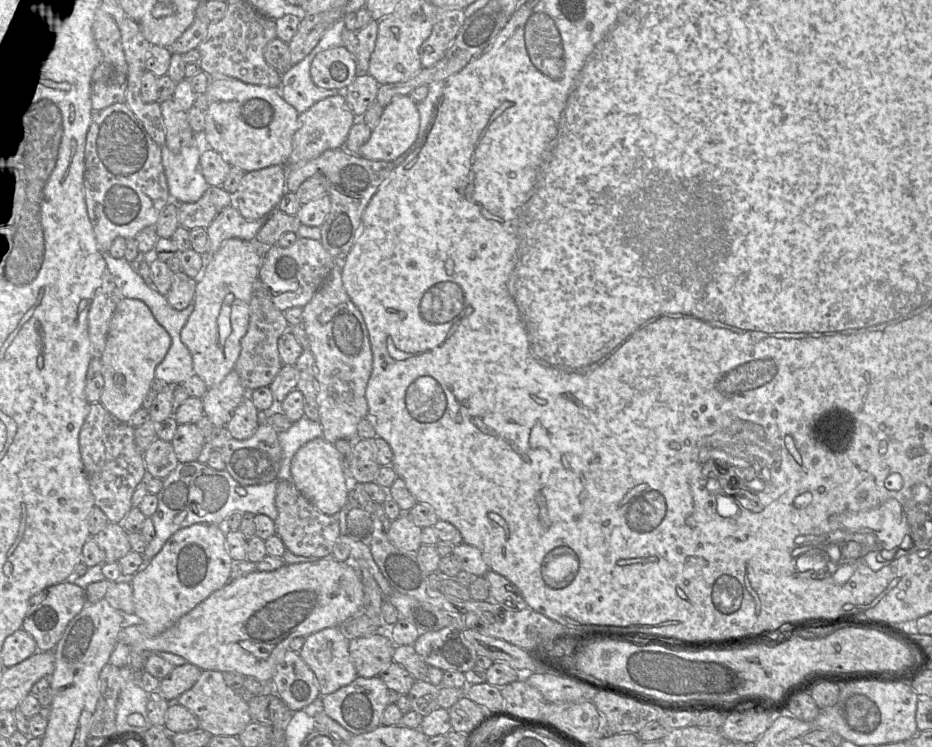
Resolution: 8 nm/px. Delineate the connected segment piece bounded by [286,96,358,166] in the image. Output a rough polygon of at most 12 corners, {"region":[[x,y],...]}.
{"region":[[343,96],[299,115],[286,166],[344,148],[357,119]]}

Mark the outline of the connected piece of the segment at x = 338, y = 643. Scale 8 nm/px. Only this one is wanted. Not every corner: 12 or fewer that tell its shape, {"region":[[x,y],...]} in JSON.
{"region":[[340,627],[306,637],[298,653],[320,696],[358,677]]}

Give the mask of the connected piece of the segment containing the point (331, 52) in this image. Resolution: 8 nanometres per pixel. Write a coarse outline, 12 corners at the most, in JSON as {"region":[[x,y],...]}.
{"region":[[344,46],[316,55],[310,74],[320,88],[347,88],[356,59]]}

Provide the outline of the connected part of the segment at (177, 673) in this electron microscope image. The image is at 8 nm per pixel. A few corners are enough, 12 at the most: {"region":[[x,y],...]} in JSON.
{"region":[[189,662],[160,680],[170,703],[193,687],[202,670]]}

